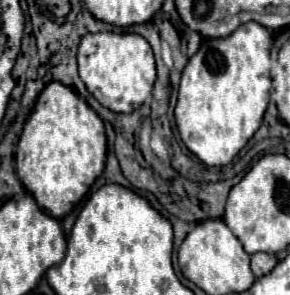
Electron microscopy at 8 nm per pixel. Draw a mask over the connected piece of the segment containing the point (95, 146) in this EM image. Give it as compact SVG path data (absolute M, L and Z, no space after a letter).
M60 81L48 83L24 123L16 147L16 173L40 209L60 219L80 203L105 167L108 148L98 113Z

